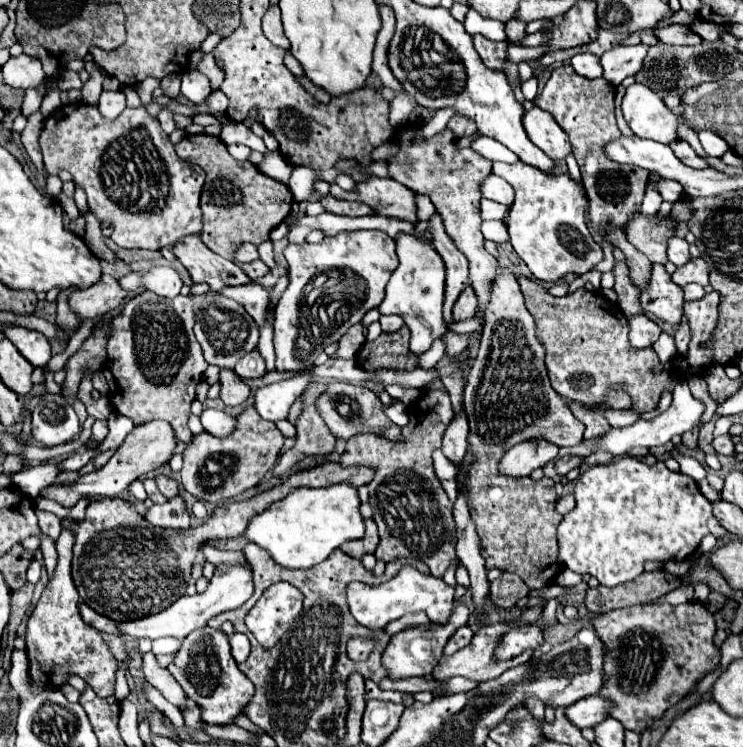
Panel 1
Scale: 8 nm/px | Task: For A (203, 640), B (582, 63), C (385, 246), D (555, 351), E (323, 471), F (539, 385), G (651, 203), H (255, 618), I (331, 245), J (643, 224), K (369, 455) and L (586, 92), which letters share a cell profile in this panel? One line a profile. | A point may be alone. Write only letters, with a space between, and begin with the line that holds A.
A
B
C I
D
E
F
G
H
J
K
L

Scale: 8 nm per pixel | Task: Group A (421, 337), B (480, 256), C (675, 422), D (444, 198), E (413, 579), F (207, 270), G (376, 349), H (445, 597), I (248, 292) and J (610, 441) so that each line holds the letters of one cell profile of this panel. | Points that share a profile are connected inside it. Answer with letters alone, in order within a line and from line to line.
A
B D
C J
E H
F
G
I

